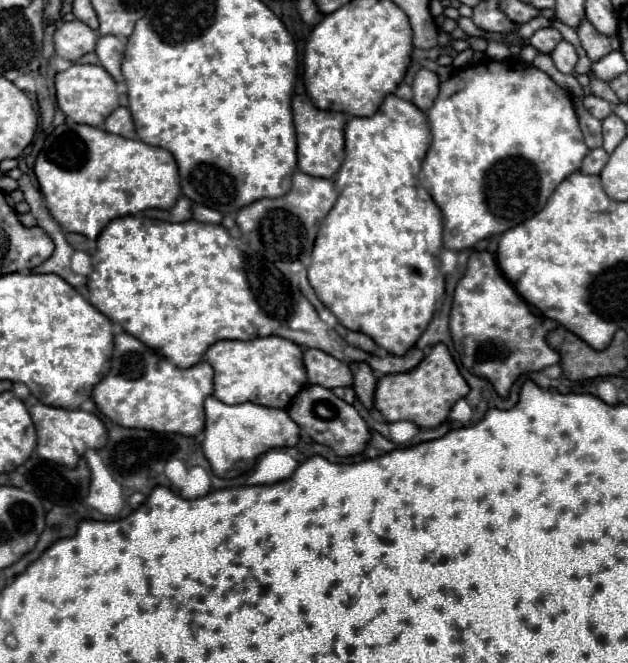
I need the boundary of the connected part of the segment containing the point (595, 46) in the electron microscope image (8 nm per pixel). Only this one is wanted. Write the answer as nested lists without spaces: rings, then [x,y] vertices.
[[[584,18],[584,20],[580,22],[580,26],[576,28],[576,34],[578,34],[578,38],[580,38],[582,48],[584,48],[586,54],[590,56],[590,60],[600,60],[600,58],[604,58],[606,54],[612,52],[612,50],[610,50],[610,40],[608,40],[604,34],[596,32],[594,26],[592,26],[586,18]]]

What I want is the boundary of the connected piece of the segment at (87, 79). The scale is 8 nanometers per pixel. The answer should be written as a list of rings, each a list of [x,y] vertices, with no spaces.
[[[72,64],[68,70],[56,74],[56,100],[58,100],[58,108],[74,122],[86,122],[88,126],[102,126],[104,120],[120,106],[118,104],[118,90],[116,90],[116,82],[112,80],[112,76],[98,64]]]

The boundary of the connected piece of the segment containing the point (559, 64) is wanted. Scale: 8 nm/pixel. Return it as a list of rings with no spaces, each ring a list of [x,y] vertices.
[[[560,40],[556,44],[556,48],[550,52],[550,56],[554,60],[554,66],[560,72],[564,72],[564,74],[572,74],[574,72],[574,64],[576,64],[578,56],[576,56],[576,50],[574,50],[574,46],[570,42]]]

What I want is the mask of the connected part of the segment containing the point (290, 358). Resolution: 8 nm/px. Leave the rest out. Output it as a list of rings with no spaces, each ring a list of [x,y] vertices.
[[[280,336],[254,338],[248,342],[220,340],[208,348],[206,362],[214,368],[212,396],[226,404],[258,402],[260,406],[284,410],[290,406],[298,390],[302,390],[302,386],[306,384],[302,346]]]

